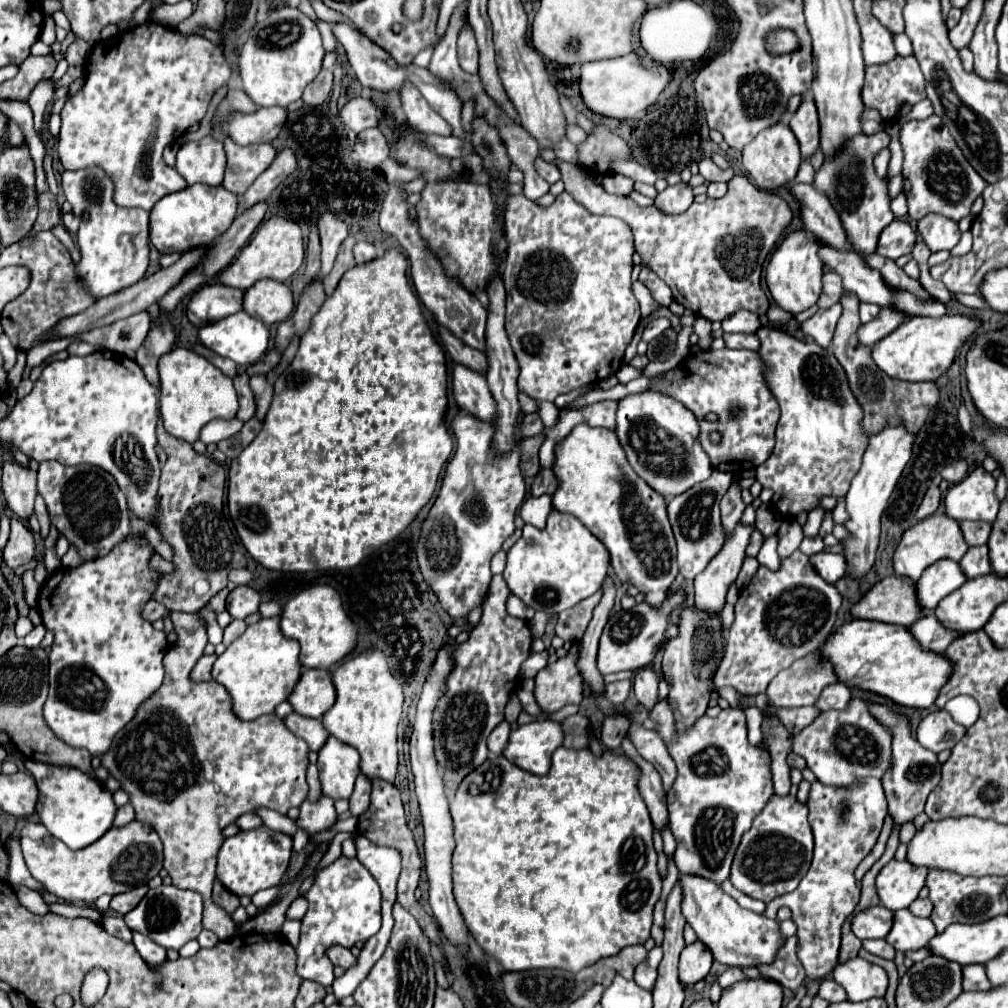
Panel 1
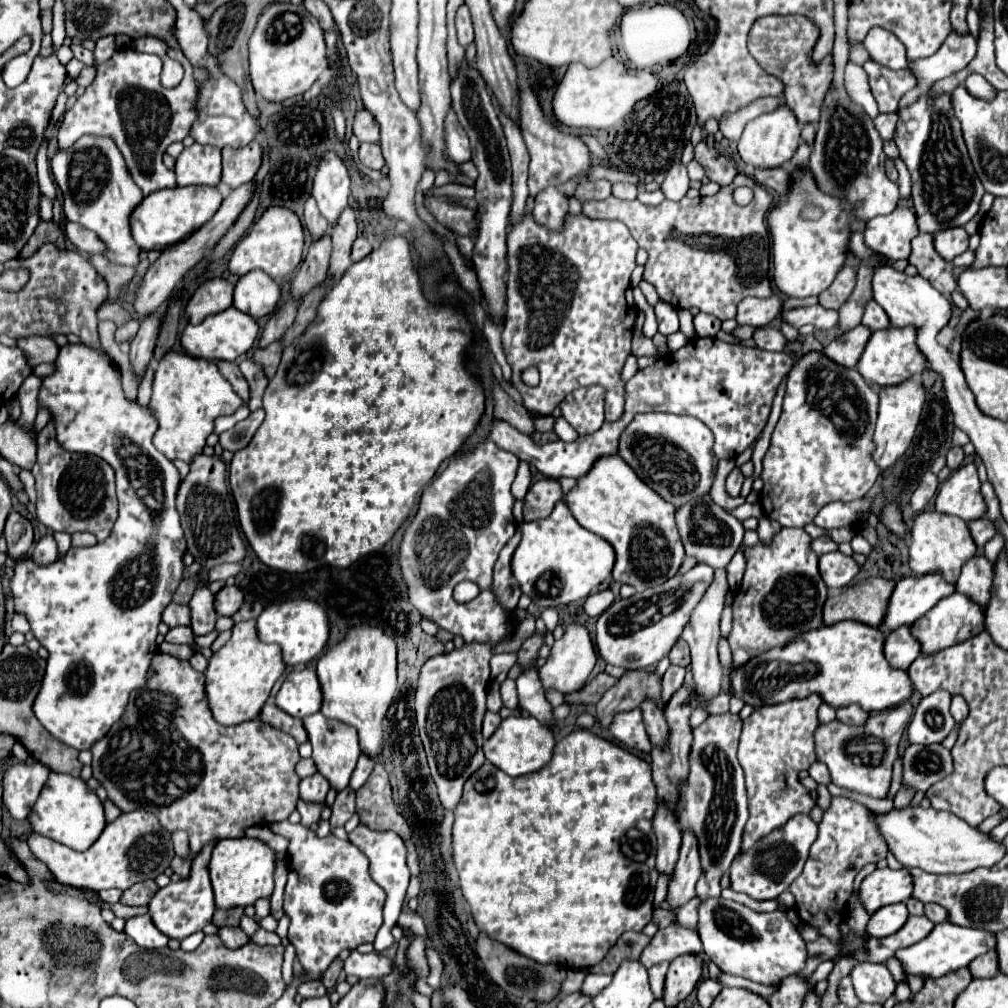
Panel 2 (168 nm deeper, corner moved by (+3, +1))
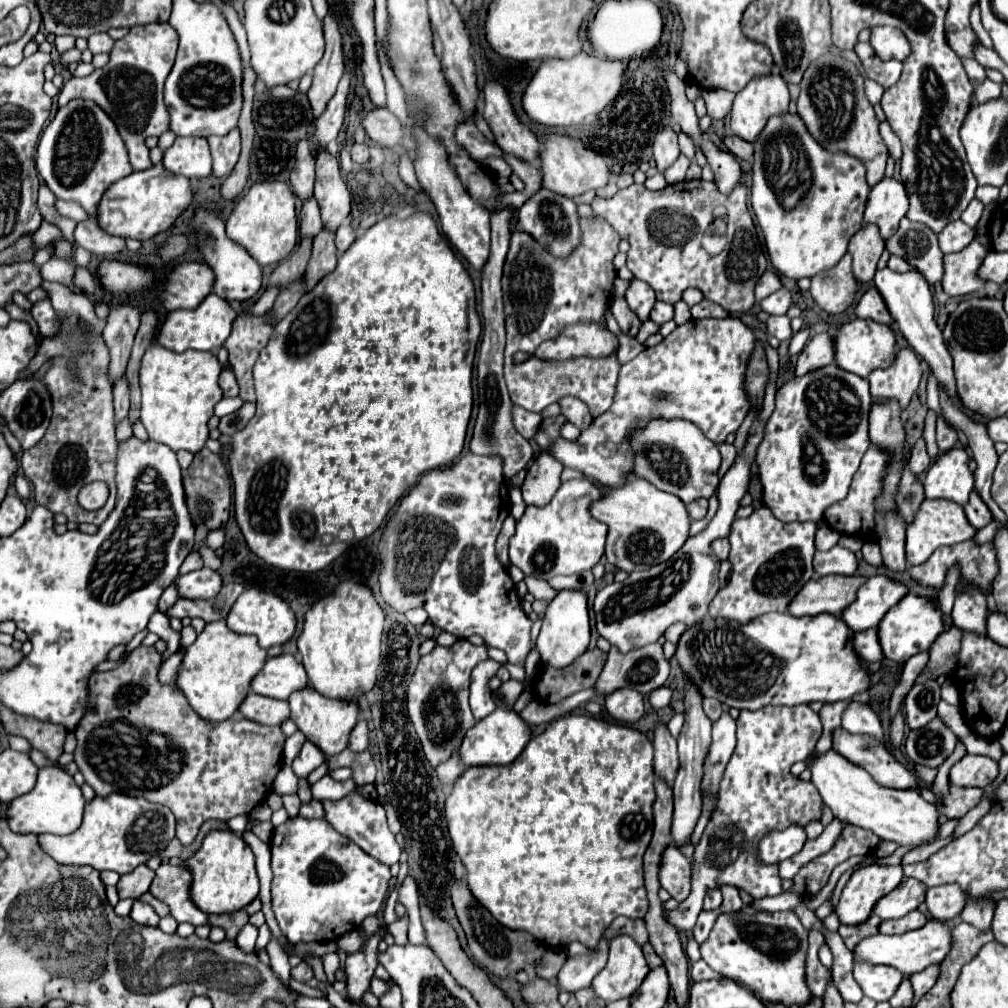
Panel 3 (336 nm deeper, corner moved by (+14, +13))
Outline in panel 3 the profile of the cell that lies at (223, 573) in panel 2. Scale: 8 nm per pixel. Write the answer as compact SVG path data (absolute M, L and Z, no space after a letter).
M190 552L190 556L186 556L186 560L180 566L180 574L188 574L188 572L194 572L194 570L200 570L202 566L204 566L202 556L198 552Z

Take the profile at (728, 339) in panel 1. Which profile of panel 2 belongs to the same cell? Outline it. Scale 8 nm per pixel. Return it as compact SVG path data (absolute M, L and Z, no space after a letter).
M763 326L755 330L753 340L757 342L759 348L771 350L771 352L783 352L787 346L787 338L781 334L781 330L775 330L771 326Z

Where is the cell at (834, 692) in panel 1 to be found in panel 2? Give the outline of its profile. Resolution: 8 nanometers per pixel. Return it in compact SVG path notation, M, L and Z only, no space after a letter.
M851 704L849 708L837 708L837 720L849 726L865 726L869 718L869 712L857 708L857 704Z

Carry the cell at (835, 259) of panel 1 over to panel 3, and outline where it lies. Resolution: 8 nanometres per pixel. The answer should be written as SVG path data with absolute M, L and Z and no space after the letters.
M882 268L876 272L874 276L874 284L882 296L882 300L886 302L886 308L890 310L890 316L894 318L894 324L898 326L898 330L904 334L904 338L908 340L908 346L930 364L930 370L934 372L938 386L942 392L946 392L946 396L950 396L950 400L954 400L954 404L958 408L962 408L962 412L966 412L966 416L970 416L972 420L978 420L980 424L988 426L988 420L976 412L970 412L964 404L960 404L960 396L956 392L956 380L954 380L954 370L952 370L952 356L946 348L946 342L942 338L940 328L934 324L934 302L932 302L932 290L926 282L926 278L922 278L922 272L918 272L918 268L912 268L904 274L892 272L890 268Z

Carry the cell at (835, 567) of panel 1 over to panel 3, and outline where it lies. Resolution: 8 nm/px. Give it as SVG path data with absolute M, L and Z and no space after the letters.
M834 546L826 552L816 552L814 554L814 570L818 576L828 576L828 574L854 574L858 566L856 556L840 546Z

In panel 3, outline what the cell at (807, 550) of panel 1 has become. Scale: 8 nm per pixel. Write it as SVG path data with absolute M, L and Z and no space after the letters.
M828 526L818 528L818 532L816 532L816 548L818 548L818 550L828 550L828 548L836 546L838 538L840 538L840 532L834 532L834 530L828 528Z

